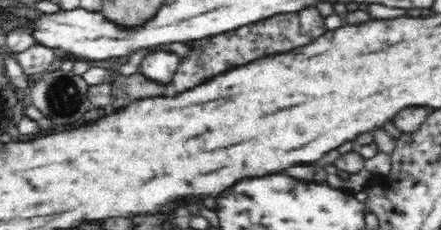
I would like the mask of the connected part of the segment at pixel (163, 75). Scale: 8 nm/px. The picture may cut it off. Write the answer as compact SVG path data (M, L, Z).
M151 51L138 66L138 72L156 83L171 83L177 72L180 58L171 51Z

